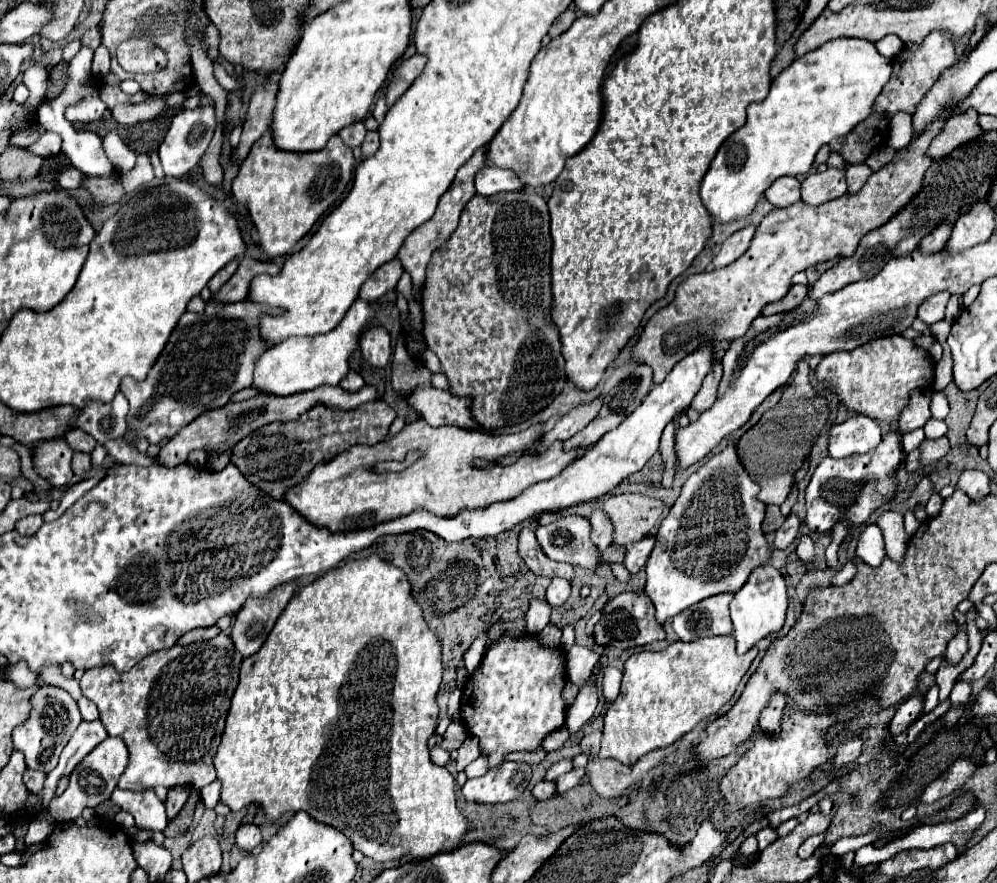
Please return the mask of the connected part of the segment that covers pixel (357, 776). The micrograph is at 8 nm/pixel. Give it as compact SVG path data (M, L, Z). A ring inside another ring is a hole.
M369 555L365 559L351 559L351 561L345 561L341 567L337 569L331 569L327 571L325 575L321 575L319 579L315 579L313 583L305 585L299 589L299 593L287 603L285 611L279 615L275 627L271 629L267 641L263 643L263 647L247 657L239 669L239 683L237 683L237 689L235 689L235 695L231 699L231 709L229 709L229 715L227 715L227 725L225 725L225 731L223 731L223 737L221 737L221 743L219 743L219 749L213 757L213 763L215 763L215 769L217 769L217 779L223 783L221 787L221 801L225 805L229 805L231 811L239 811L241 807L245 805L251 805L251 803L257 803L265 809L267 817L269 819L279 819L283 813L287 811L305 811L309 813L315 821L321 821L321 823L327 823L335 829L339 829L343 835L347 835L351 841L353 841L353 847L359 849L365 857L371 857L373 861L377 863L387 863L387 861L395 861L395 859L401 859L401 857L413 857L413 859L425 859L425 857L431 857L435 853L451 853L455 851L457 847L463 845L463 839L467 837L469 833L469 819L457 809L455 805L455 777L445 769L445 767L439 767L431 761L431 755L429 755L429 747L427 747L427 741L429 737L435 733L435 727L437 727L437 715L439 715L439 707L437 707L437 691L439 691L439 685L441 685L441 673L443 673L443 663L441 663L441 641L439 641L439 633L431 631L431 627L425 623L423 619L423 611L419 609L419 605L415 603L413 599L413 593L411 593L411 583L407 581L407 575L401 571L401 569L395 569L395 565L391 563L385 563L379 555Z

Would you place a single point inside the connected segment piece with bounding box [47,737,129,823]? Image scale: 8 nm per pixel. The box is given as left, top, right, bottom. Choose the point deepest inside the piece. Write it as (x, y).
(94, 779)

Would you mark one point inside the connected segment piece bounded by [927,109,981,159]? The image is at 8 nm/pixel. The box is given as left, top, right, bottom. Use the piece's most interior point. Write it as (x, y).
(958, 129)

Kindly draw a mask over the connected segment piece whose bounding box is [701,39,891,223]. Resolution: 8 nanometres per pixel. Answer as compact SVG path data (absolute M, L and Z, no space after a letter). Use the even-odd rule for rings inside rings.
M833 39L795 59L779 73L779 77L773 79L769 95L761 103L751 103L747 107L747 123L725 139L711 161L711 167L701 181L701 201L709 209L711 219L715 223L745 219L753 213L757 201L775 179L783 175L809 173L819 147L831 143L835 137L847 135L859 121L865 121L871 113L875 113L875 101L889 77L891 61L875 49L875 43L863 39Z

